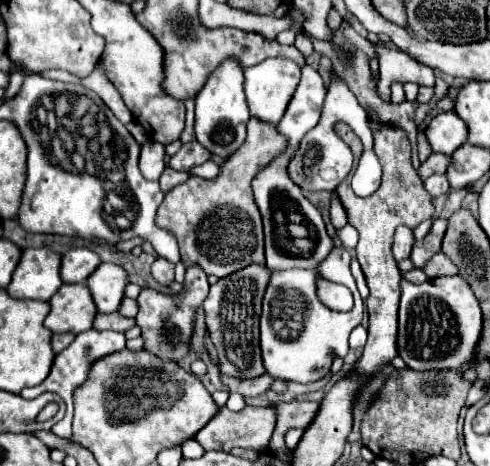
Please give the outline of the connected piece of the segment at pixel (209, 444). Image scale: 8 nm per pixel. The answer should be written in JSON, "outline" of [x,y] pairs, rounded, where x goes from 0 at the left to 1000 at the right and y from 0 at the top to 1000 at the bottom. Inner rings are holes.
{"outline":[[[506,871],[494,884],[469,884],[465,876],[449,876],[437,897],[400,931],[400,944],[416,966],[457,966],[502,961],[502,966],[543,966],[563,914],[563,880],[559,876],[518,876]]]}

